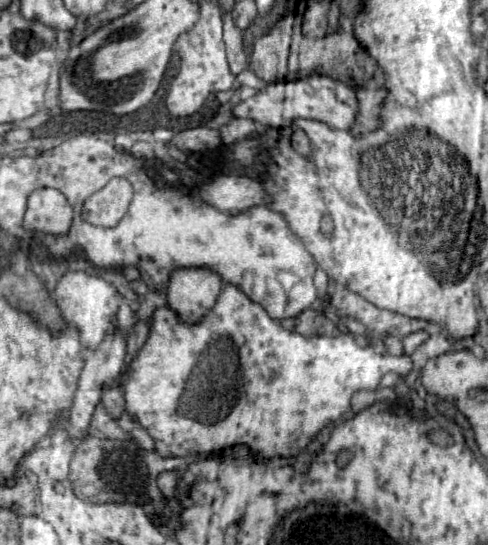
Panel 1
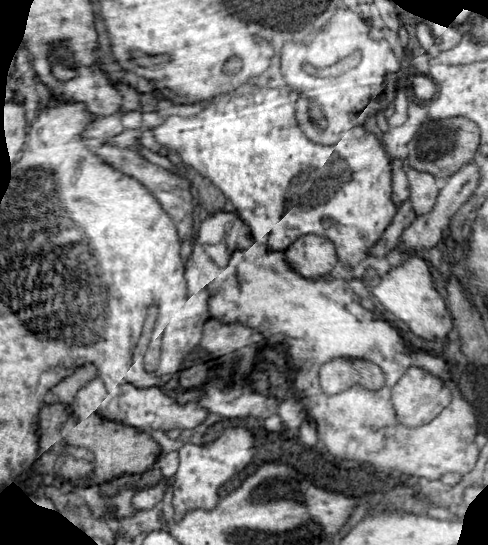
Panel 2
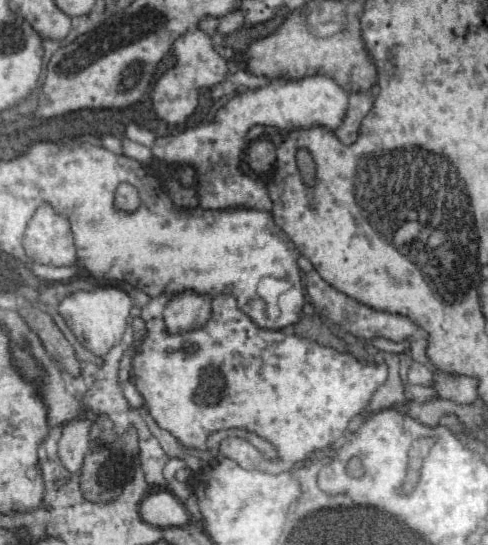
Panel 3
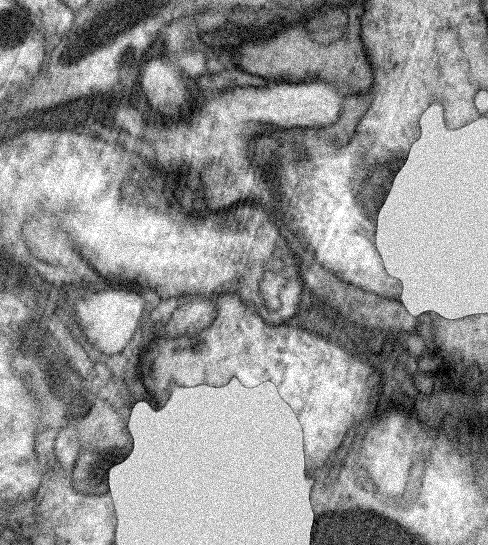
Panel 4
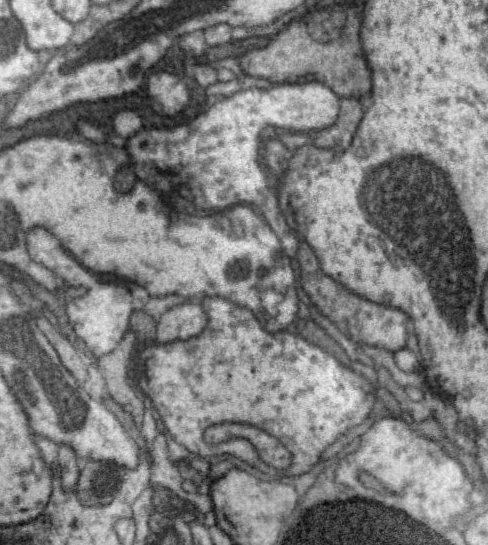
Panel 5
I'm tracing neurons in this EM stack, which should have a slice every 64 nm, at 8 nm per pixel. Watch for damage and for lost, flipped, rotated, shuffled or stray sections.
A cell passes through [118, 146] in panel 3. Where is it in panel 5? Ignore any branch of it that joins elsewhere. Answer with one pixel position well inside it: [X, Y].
[90, 131]

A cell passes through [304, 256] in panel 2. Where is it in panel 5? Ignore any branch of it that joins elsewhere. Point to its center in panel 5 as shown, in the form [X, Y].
[181, 323]

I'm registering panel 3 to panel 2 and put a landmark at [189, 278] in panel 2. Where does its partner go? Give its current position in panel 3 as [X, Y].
[294, 254]

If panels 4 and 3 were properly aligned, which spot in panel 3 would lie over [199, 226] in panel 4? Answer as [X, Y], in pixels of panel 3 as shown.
[188, 222]

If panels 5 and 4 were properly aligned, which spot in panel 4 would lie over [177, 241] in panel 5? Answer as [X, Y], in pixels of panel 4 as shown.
[189, 245]

